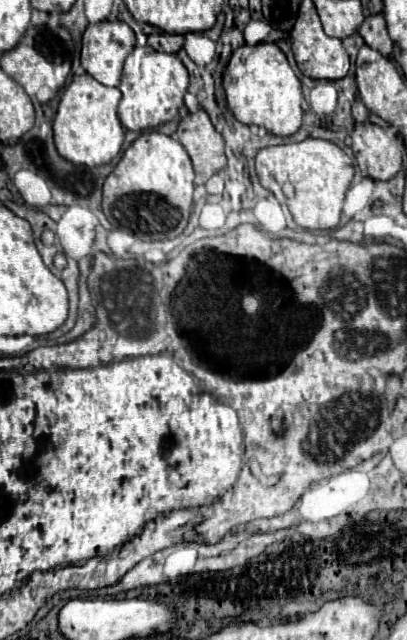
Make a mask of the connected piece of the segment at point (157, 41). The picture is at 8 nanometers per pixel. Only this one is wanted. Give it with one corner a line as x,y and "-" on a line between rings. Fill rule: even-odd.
152,33
148,35
148,45
154,47
156,51
164,53
176,53
184,43
182,35
170,35
170,33

